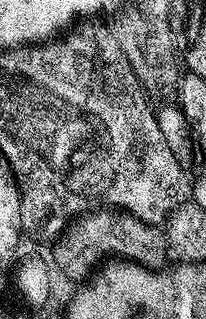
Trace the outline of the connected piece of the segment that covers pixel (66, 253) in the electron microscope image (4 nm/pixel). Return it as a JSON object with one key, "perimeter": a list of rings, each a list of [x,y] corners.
{"perimeter":[[[99,209],[81,216],[75,220],[72,228],[55,240],[55,243],[55,266],[60,271],[64,270],[72,279],[86,278],[107,255],[120,255],[116,257],[123,257],[149,269],[160,269],[165,266],[165,232],[159,226],[143,223],[127,212],[116,209]]]}

